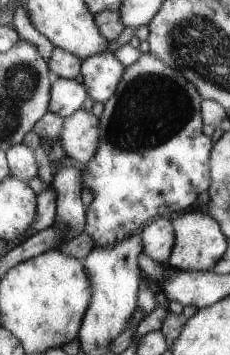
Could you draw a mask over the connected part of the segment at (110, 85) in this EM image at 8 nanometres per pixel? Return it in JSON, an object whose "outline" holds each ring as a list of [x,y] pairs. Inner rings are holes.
{"outline":[[[113,53],[95,54],[81,64],[82,80],[88,96],[105,103],[115,96],[126,67]]]}

